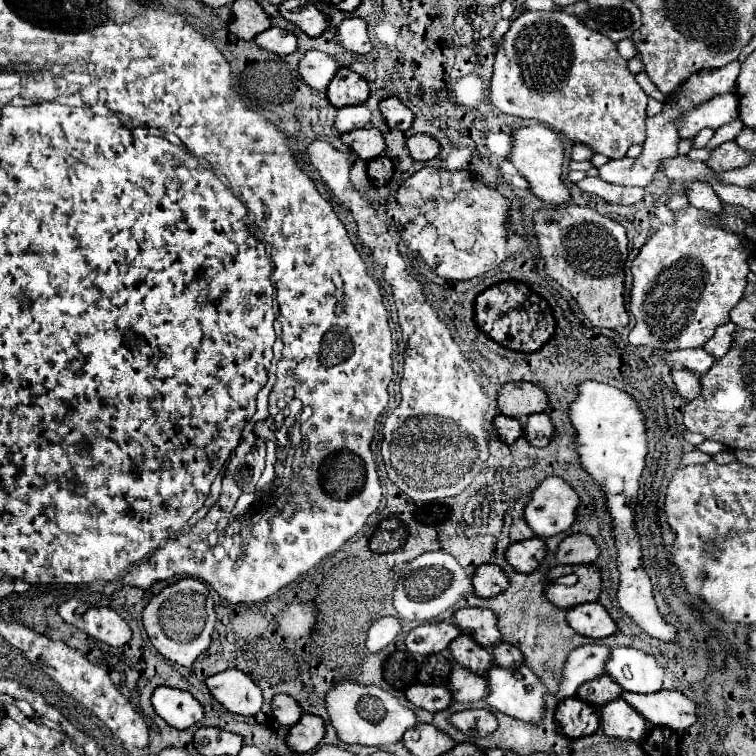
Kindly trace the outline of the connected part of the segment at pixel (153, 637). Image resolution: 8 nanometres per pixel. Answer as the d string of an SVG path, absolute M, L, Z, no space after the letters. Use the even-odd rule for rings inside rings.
M186 577L162 589L142 611L144 631L154 649L176 665L190 667L200 653L210 647L210 633L214 629L214 599L206 583Z

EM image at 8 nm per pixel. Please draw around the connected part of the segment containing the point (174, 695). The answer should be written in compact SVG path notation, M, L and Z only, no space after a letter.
M156 687L152 707L174 729L188 729L204 719L202 705L190 693L172 687Z

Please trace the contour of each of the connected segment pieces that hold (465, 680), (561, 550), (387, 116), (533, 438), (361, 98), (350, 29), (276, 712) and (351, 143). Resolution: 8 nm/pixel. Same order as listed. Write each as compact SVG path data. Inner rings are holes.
M452 665L452 673L448 677L448 687L450 687L452 699L460 701L460 703L484 699L488 695L488 685L484 681L486 681L484 677L470 673L464 667Z
M568 535L558 545L554 557L560 565L590 565L600 555L598 545L588 535Z
M388 97L388 99L380 101L378 107L380 107L380 113L382 113L382 117L390 129L406 131L414 121L412 111L406 105L402 105L400 99L396 99L396 97Z
M546 413L528 415L522 429L524 429L526 441L532 443L534 447L548 445L550 437L552 437L552 421L550 421L550 417Z
M338 69L326 89L326 97L336 109L360 105L368 99L368 93L368 83L350 69Z
M344 19L336 27L336 43L352 53L370 53L372 43L368 39L368 23L364 19Z
M276 695L272 699L272 715L276 717L276 721L280 725L290 727L290 725L294 725L300 719L302 713L300 713L298 703L292 697L288 697L288 695Z
M356 129L356 131L348 131L348 133L342 133L340 139L342 139L342 143L348 149L352 149L364 161L370 161L372 157L382 155L382 151L386 147L382 133L376 131L376 129Z

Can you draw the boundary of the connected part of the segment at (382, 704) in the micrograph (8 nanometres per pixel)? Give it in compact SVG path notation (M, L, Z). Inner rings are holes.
M338 681L324 697L324 707L330 717L330 725L336 729L336 735L342 743L348 745L388 745L402 739L402 735L412 729L418 721L416 715L400 705L394 695L376 687L376 685L360 685L352 681Z

